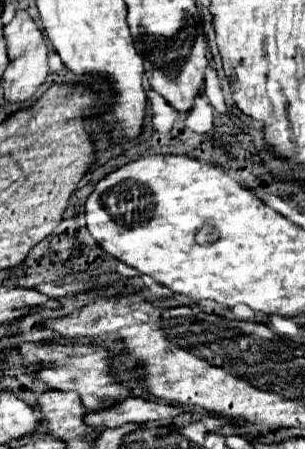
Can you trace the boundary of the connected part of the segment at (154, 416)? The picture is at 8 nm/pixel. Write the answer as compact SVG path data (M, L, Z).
M128 397L120 403L114 403L112 407L88 413L84 417L84 423L94 429L104 429L104 427L120 427L130 421L146 423L146 421L172 419L178 413L182 413L182 409L176 409L174 405L168 405L168 403L154 403L142 397Z

